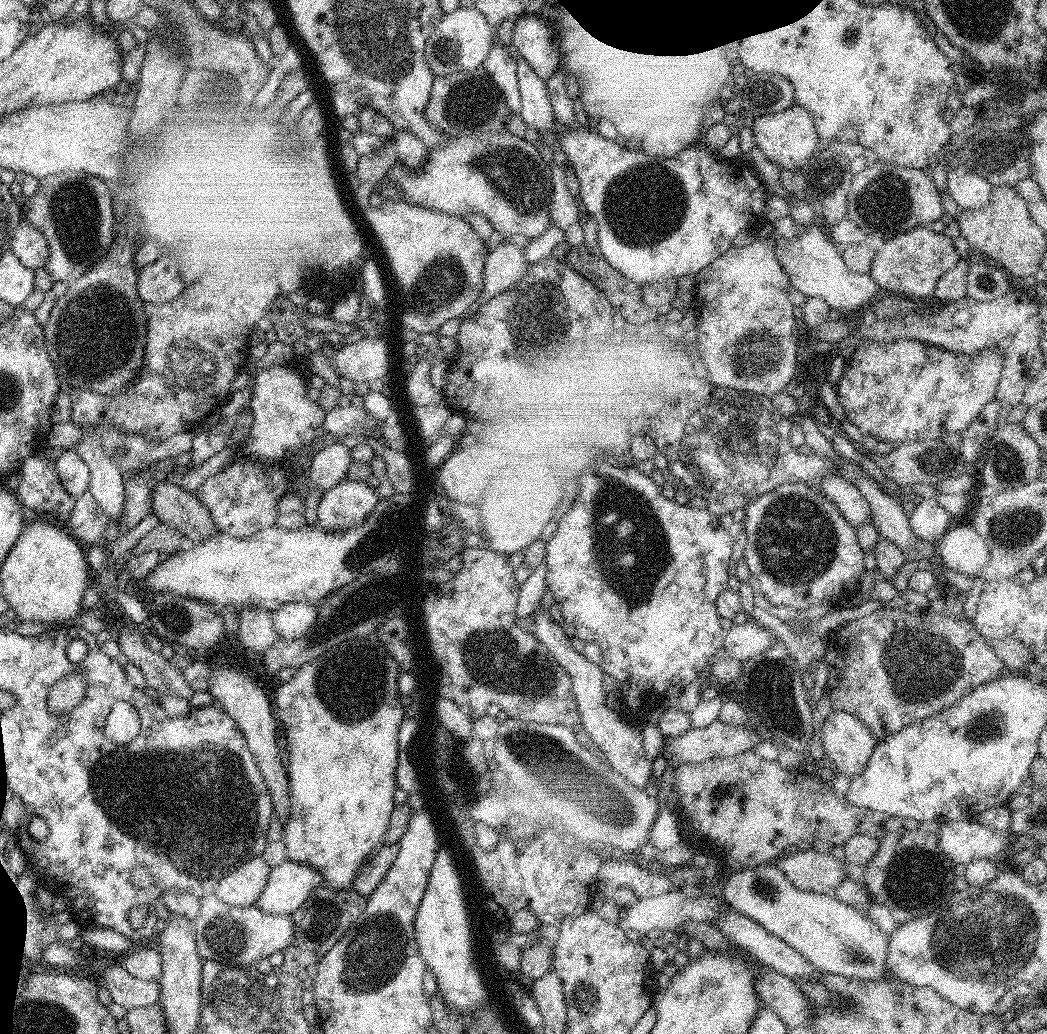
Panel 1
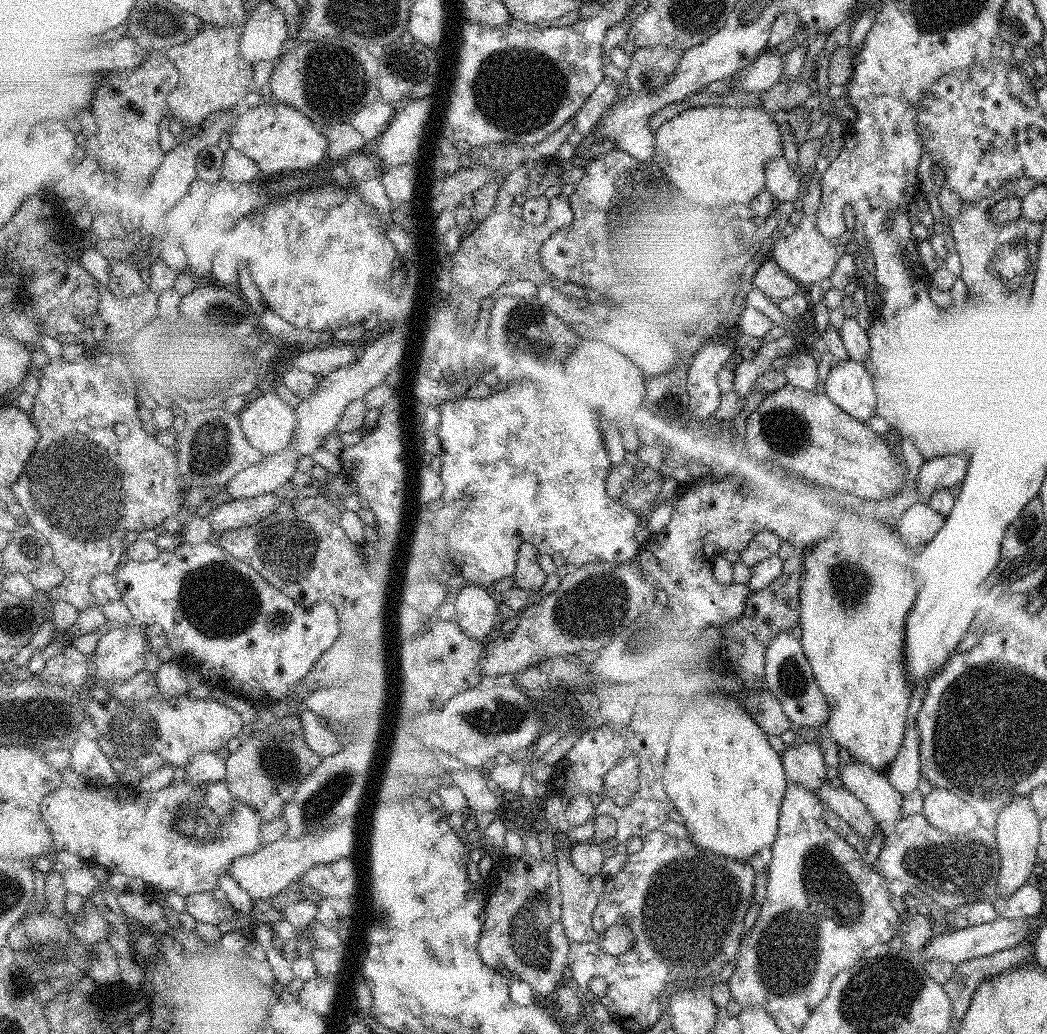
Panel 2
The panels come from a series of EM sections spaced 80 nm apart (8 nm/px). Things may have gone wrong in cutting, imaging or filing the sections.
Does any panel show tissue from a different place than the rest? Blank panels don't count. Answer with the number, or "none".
none

